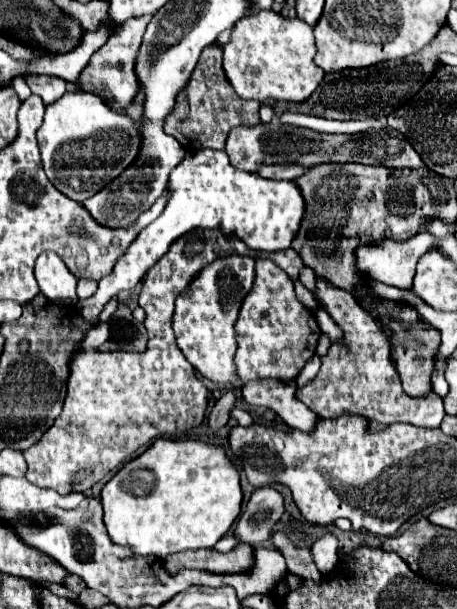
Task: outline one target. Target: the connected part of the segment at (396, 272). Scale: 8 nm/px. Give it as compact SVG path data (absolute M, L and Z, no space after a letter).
M418 233L410 241L394 241L394 239L382 239L380 243L372 245L360 245L356 247L356 267L362 269L362 273L370 279L382 281L386 285L394 285L398 289L406 289L412 285L412 277L416 271L418 255L424 253L428 247L438 247L438 239L430 233Z

